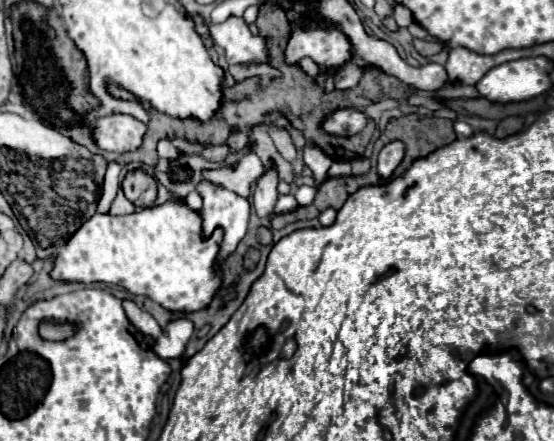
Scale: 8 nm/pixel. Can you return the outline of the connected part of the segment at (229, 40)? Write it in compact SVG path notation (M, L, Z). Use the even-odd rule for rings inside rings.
M228 18L222 24L210 24L210 36L214 44L226 50L228 64L240 62L266 62L268 52L264 46L264 38L254 36L242 18Z

